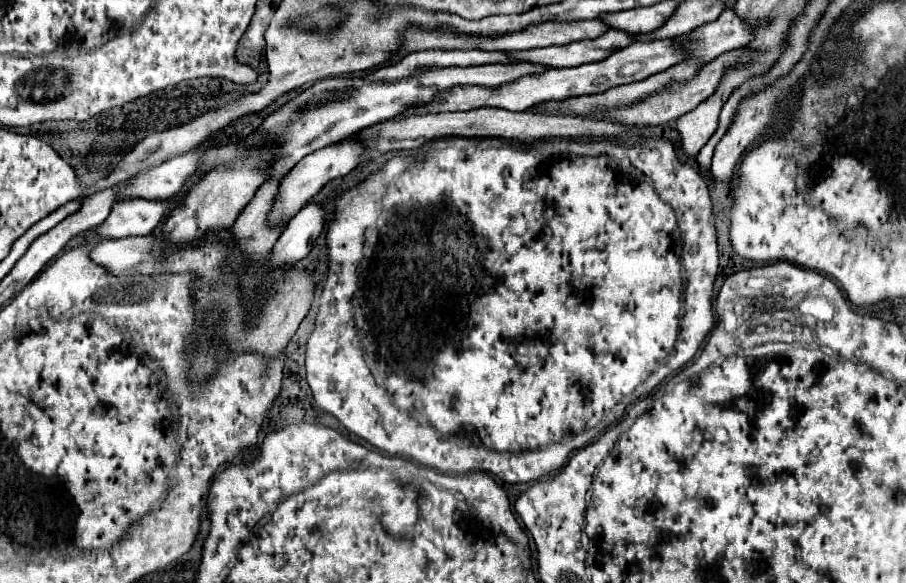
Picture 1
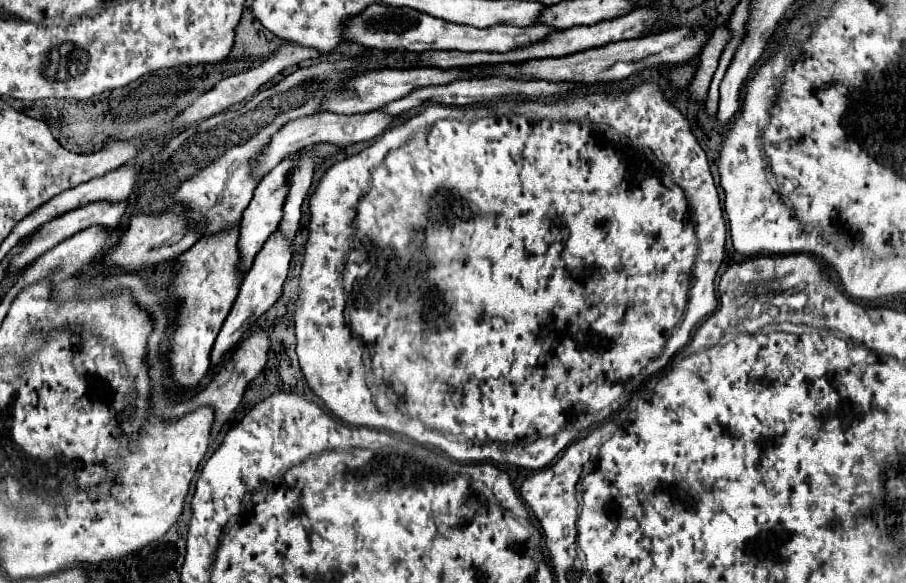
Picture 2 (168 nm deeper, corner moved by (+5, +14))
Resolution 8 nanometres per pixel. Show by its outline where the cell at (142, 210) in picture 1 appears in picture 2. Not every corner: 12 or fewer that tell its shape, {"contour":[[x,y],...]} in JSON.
{"contour":[[94,201],[52,219],[14,257],[10,273],[26,267],[74,233],[118,227],[128,201]]}

